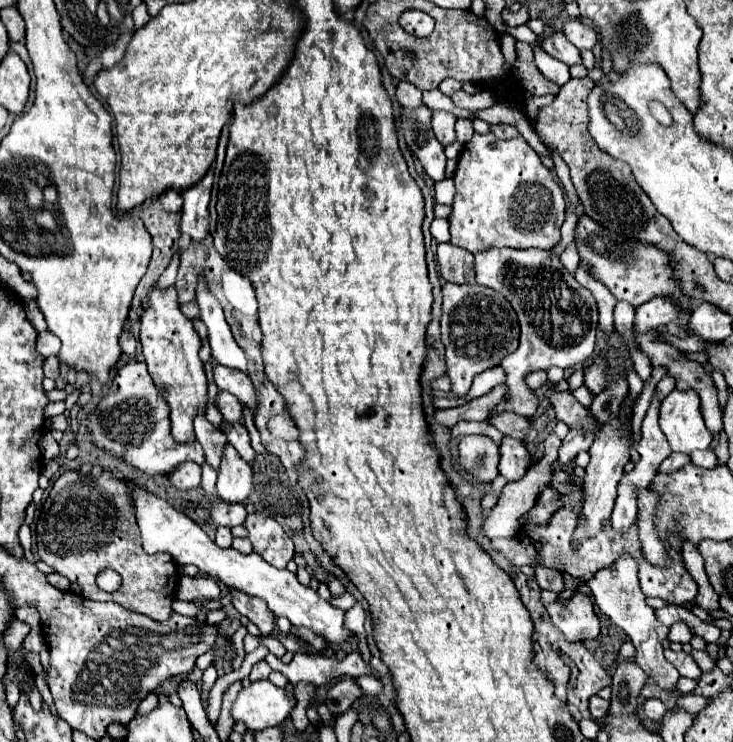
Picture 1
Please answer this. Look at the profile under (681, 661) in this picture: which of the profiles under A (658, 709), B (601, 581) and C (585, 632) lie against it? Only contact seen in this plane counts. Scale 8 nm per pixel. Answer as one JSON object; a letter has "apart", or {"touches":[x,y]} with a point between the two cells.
{"A":"apart","B":{"touches":[671,663]},"C":"apart"}

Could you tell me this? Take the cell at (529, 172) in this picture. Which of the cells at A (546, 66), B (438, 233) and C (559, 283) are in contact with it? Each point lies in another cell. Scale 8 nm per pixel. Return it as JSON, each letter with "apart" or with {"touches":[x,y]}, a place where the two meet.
{"A":"apart","B":{"touches":[449,230]},"C":{"touches":[512,248]}}

